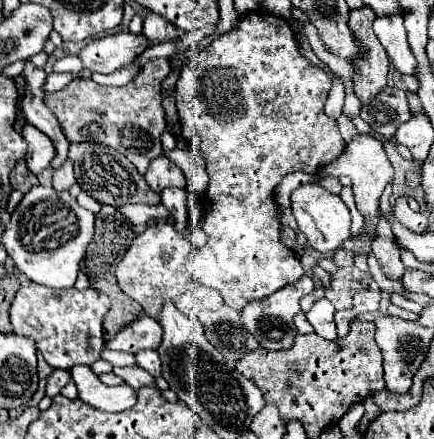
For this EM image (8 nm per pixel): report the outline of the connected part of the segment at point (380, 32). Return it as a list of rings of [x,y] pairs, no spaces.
[[[377,17],[373,23],[375,35],[387,51],[390,61],[403,75],[415,75],[417,61],[407,43],[407,31],[403,25],[403,17]]]

